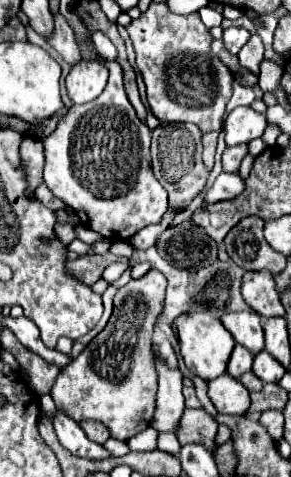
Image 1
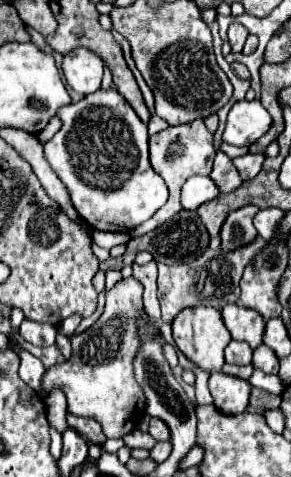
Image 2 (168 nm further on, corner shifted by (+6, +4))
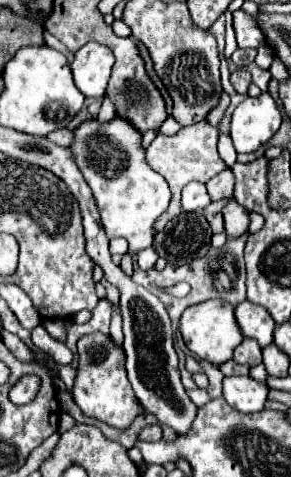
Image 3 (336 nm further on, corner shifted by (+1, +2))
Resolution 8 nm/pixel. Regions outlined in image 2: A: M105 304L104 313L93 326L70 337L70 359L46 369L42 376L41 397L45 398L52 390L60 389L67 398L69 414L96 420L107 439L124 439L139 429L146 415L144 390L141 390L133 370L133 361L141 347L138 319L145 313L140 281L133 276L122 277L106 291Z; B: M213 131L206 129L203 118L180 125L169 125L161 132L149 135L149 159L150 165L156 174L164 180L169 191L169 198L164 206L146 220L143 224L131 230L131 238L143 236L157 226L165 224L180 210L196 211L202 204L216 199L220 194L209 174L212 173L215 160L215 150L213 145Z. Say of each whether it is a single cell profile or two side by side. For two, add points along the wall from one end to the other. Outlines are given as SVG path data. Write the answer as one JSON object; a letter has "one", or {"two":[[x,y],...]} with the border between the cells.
{"A":"one","B":{"two":[[208,176],[192,175],[181,186],[180,205],[183,208]]}}

